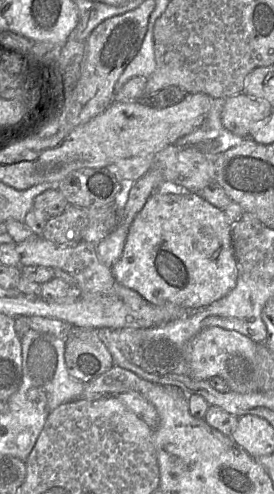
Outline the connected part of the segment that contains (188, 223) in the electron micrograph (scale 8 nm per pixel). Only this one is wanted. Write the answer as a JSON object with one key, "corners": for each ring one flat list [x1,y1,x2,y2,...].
{"corners":[[155,191,129,225,120,257,111,265,116,282,140,294,147,302,172,303,198,310,226,296,237,284,239,266,235,258,232,224,223,210,211,204,198,192]]}

